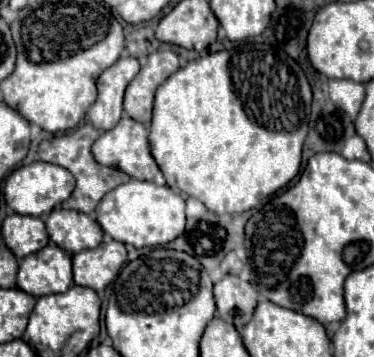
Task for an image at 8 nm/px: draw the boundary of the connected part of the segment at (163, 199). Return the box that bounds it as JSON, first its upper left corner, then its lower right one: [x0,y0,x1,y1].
[96,180,184,248]

